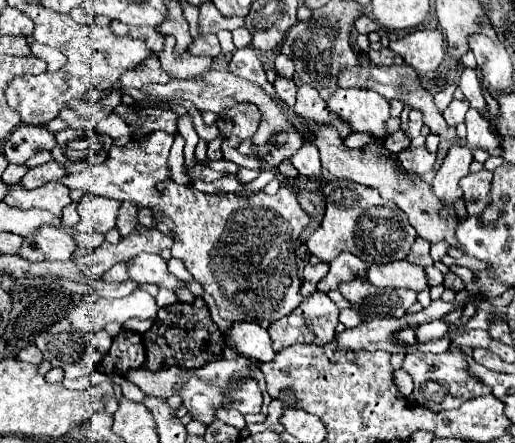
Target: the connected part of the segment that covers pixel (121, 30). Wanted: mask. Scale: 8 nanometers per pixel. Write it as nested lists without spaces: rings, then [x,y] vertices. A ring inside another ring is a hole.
[[[111,21],[109,23],[111,31],[115,31],[117,35],[125,35],[125,37],[135,37],[135,39],[143,39],[147,45],[151,45],[151,49],[155,53],[159,53],[163,49],[163,35],[159,31],[155,31],[153,27],[141,25],[141,27],[131,27],[131,25],[123,25],[121,21]]]

